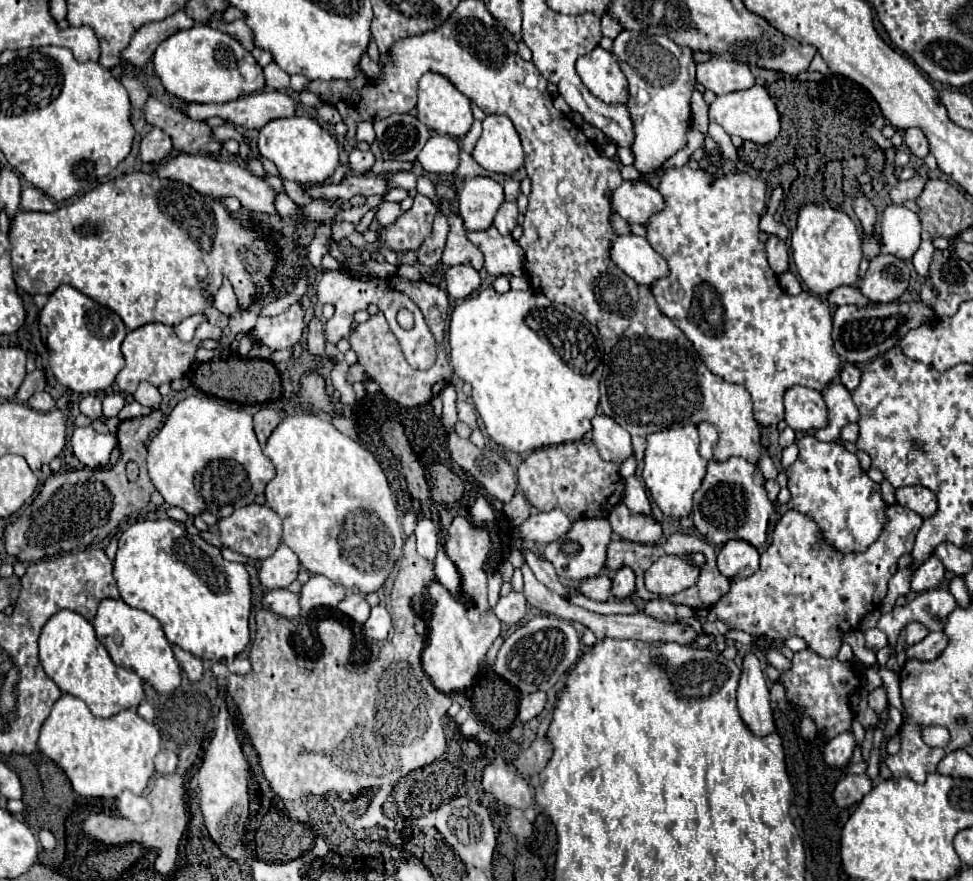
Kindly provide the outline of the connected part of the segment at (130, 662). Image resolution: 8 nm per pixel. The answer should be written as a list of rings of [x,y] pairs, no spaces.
[[[106,599],[98,607],[94,629],[100,643],[110,653],[112,661],[124,669],[138,673],[138,677],[150,683],[156,693],[174,693],[180,687],[182,673],[158,619],[148,615],[146,611],[138,611],[126,605],[122,599]]]

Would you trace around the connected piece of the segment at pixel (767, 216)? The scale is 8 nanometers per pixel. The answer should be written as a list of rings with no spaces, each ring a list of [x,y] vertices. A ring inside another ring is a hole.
[[[766,211],[760,219],[760,231],[768,233],[768,235],[776,235],[778,239],[786,239],[788,237],[788,229],[784,223],[778,223],[774,219],[774,213],[772,211]]]

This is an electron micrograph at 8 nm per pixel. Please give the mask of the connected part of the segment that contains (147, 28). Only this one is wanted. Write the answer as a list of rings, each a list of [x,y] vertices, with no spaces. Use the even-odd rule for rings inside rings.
[[[176,11],[174,15],[170,15],[168,19],[160,21],[160,23],[150,23],[150,25],[144,25],[140,27],[132,41],[130,41],[130,47],[122,53],[124,61],[130,63],[130,65],[136,65],[136,67],[142,67],[156,51],[156,47],[168,39],[170,35],[174,35],[176,31],[182,31],[182,29],[190,29],[194,25],[194,19],[184,15],[184,11]]]

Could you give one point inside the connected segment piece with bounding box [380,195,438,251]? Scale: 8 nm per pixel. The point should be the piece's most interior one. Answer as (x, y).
(407, 234)

